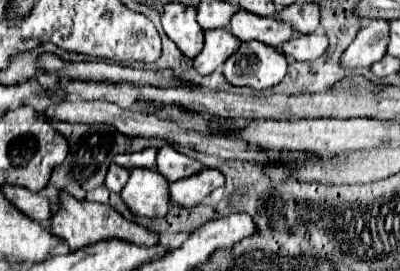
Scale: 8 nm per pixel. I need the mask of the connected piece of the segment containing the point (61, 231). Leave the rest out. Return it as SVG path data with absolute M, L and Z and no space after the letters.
M59 191L57 205L59 205L59 209L51 215L51 233L65 239L71 249L79 249L83 245L89 245L89 243L95 243L101 239L109 239L109 237L119 237L119 239L125 239L125 241L131 241L137 245L155 245L157 243L157 237L153 233L149 233L139 223L125 219L111 205L81 201L81 199L75 199L73 195L69 195L67 191Z

